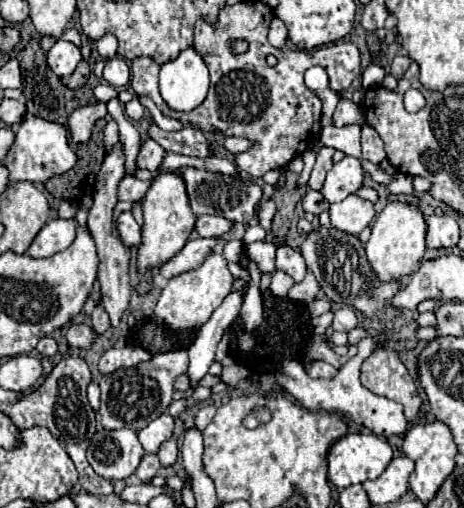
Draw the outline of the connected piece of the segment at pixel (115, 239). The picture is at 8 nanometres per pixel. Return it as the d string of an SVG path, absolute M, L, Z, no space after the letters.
M117 141L115 149L107 151L107 155L105 155L105 161L101 165L101 171L99 171L97 183L95 183L93 207L89 209L89 229L97 243L97 253L99 253L99 261L101 261L101 265L99 265L99 283L101 283L99 305L103 305L103 309L107 309L113 327L119 327L121 317L127 311L129 299L131 299L131 279L129 279L131 253L129 253L129 247L123 245L123 241L119 241L119 235L115 233L115 227L113 227L113 207L117 203L117 185L123 177L125 177L123 143Z

